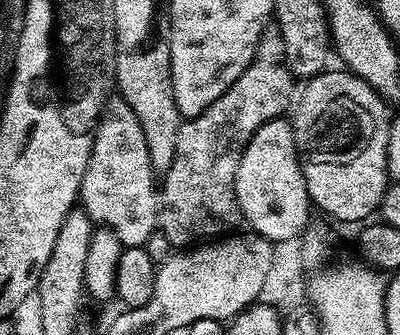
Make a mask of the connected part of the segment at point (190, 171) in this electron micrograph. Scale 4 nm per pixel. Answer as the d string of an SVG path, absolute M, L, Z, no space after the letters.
M270 22L247 70L207 110L181 123L175 162L171 162L171 170L167 170L159 188L159 232L167 236L174 249L185 250L224 237L242 223L235 178L243 150L259 126L290 111L295 96L293 83L295 77L285 61L281 31L276 22Z

